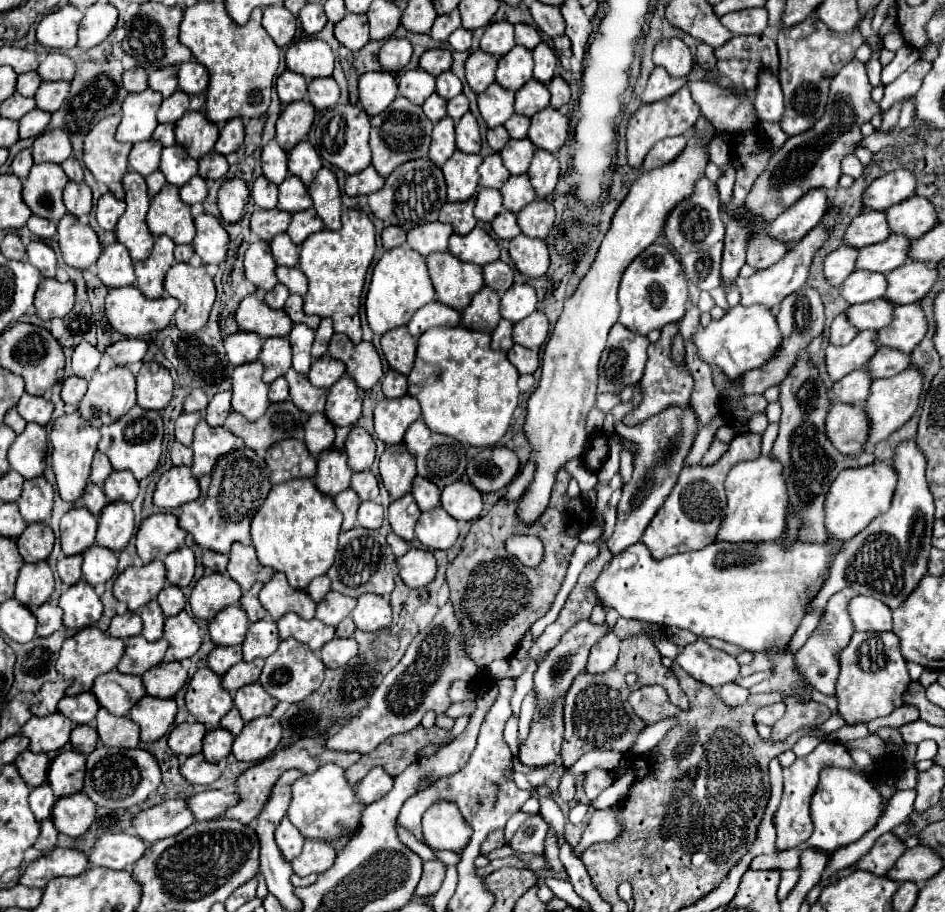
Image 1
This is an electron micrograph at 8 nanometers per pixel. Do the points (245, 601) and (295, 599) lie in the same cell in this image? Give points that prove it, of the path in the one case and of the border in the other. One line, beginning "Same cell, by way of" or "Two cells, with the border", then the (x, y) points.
Two cells, with the border (264, 583), (264, 587), (262, 588), (262, 590), (260, 590), (259, 593), (259, 599), (262, 603), (262, 606), (267, 610), (268, 618)

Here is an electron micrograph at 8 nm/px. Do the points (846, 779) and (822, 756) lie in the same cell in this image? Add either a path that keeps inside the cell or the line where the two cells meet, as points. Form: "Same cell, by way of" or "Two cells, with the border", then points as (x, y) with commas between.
Two cells, with the border (799, 843), (807, 840), (812, 835), (813, 822), (810, 806), (819, 784), (821, 773), (825, 769), (834, 767), (853, 770), (856, 774), (872, 780)

